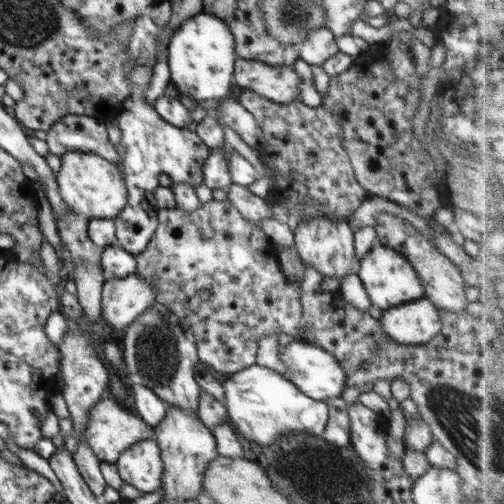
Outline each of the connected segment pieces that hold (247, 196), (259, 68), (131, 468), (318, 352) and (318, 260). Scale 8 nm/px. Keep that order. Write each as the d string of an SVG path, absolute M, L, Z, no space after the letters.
M231 182L228 186L228 200L236 206L244 219L258 226L262 226L265 218L272 218L268 200L251 193L247 187Z
M237 58L233 83L280 104L298 101L300 96L300 75L293 65L272 66L259 60Z
M154 439L138 442L124 450L115 465L122 480L132 484L142 494L161 489L164 463Z
M304 340L292 341L286 346L280 346L280 360L287 366L286 376L304 395L310 396L314 401L328 401L342 397L347 388L347 377L337 358L319 346L306 343Z
M312 217L308 221L299 222L293 234L301 261L312 265L322 276L338 277L342 282L346 275L357 273L359 261L356 259L355 229L348 221Z

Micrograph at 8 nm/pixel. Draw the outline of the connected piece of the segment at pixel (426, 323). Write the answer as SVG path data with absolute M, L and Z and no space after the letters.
M422 296L383 311L380 324L384 332L402 344L421 345L432 340L443 326L439 309Z

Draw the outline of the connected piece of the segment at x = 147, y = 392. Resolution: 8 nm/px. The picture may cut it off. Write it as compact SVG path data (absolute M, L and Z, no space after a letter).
M129 384L134 396L134 409L144 421L156 428L164 420L169 405L163 402L150 388Z

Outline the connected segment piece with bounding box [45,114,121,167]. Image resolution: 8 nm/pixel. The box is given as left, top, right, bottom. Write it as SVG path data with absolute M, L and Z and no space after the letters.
M64 115L47 130L49 152L61 157L67 152L93 152L120 167L120 156L108 139L105 121L92 116Z

